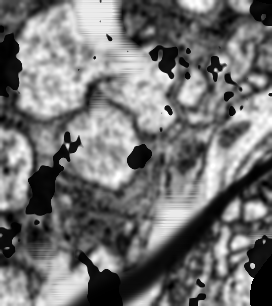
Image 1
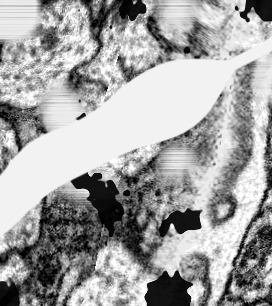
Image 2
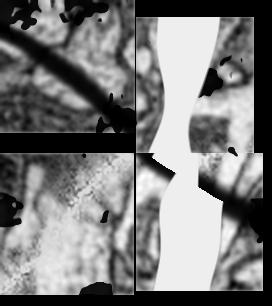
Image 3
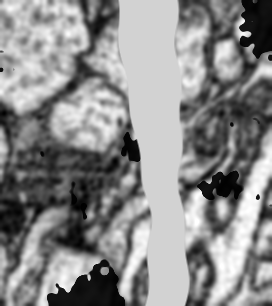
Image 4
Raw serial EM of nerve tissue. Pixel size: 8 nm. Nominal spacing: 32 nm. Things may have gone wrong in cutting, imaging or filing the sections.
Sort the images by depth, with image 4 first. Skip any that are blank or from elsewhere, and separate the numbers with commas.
4, 3, 2, 1

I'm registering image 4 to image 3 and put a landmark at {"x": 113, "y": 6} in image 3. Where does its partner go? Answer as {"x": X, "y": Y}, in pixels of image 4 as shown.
{"x": 199, "y": 4}

